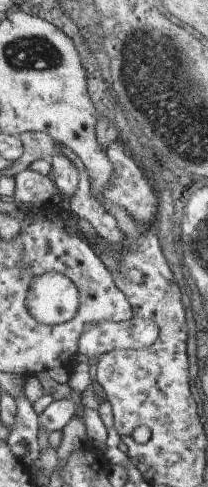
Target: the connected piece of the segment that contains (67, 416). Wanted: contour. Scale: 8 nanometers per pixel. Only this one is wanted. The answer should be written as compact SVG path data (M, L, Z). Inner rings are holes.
M72 391L67 399L53 401L49 407L45 407L45 409L37 415L37 431L39 431L40 428L47 430L49 433L63 430L63 427L73 419L73 415L78 413L77 410L82 410L81 394L82 393Z

